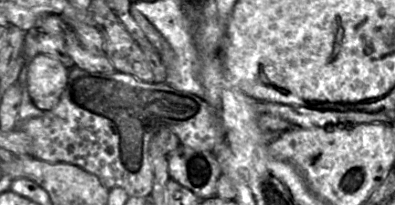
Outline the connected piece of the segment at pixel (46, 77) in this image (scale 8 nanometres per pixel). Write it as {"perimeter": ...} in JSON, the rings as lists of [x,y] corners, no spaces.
{"perimeter":[[[38,53],[25,64],[26,89],[36,108],[48,111],[54,108],[66,88],[69,69],[60,61]]]}

